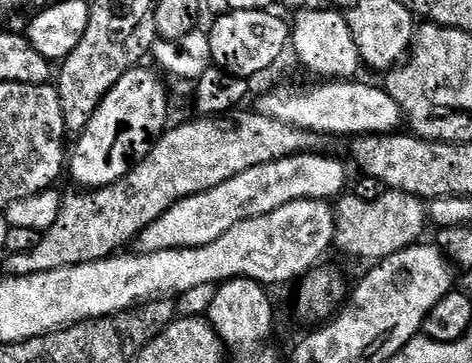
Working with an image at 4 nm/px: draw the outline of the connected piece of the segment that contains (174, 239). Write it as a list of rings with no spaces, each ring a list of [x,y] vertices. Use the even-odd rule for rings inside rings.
[[[299,152],[282,160],[262,164],[250,168],[242,173],[225,180],[224,183],[210,188],[208,191],[198,192],[194,196],[186,196],[178,200],[160,218],[154,220],[148,228],[134,239],[135,250],[141,253],[160,252],[174,249],[196,249],[215,242],[216,239],[230,231],[237,223],[244,219],[256,218],[258,215],[270,214],[286,203],[302,200],[331,200],[345,192],[346,169],[343,163],[321,153]]]

